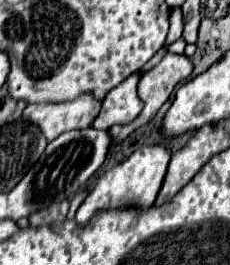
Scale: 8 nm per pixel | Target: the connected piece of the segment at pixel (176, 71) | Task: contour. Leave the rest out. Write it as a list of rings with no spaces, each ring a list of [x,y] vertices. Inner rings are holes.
[[[166,53],[164,59],[156,67],[152,67],[148,73],[144,73],[138,83],[138,97],[142,99],[144,109],[132,123],[114,125],[108,129],[114,143],[124,141],[132,131],[136,131],[138,127],[148,123],[156,115],[156,111],[168,101],[172,89],[182,79],[190,77],[190,73],[192,73],[190,59],[186,55],[174,55],[174,53]]]

